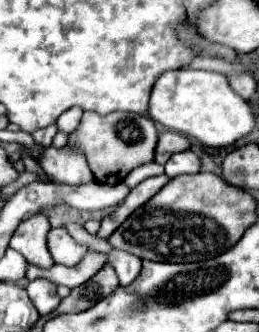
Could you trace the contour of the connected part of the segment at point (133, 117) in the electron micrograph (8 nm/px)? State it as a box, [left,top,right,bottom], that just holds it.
[68,111,158,183]

